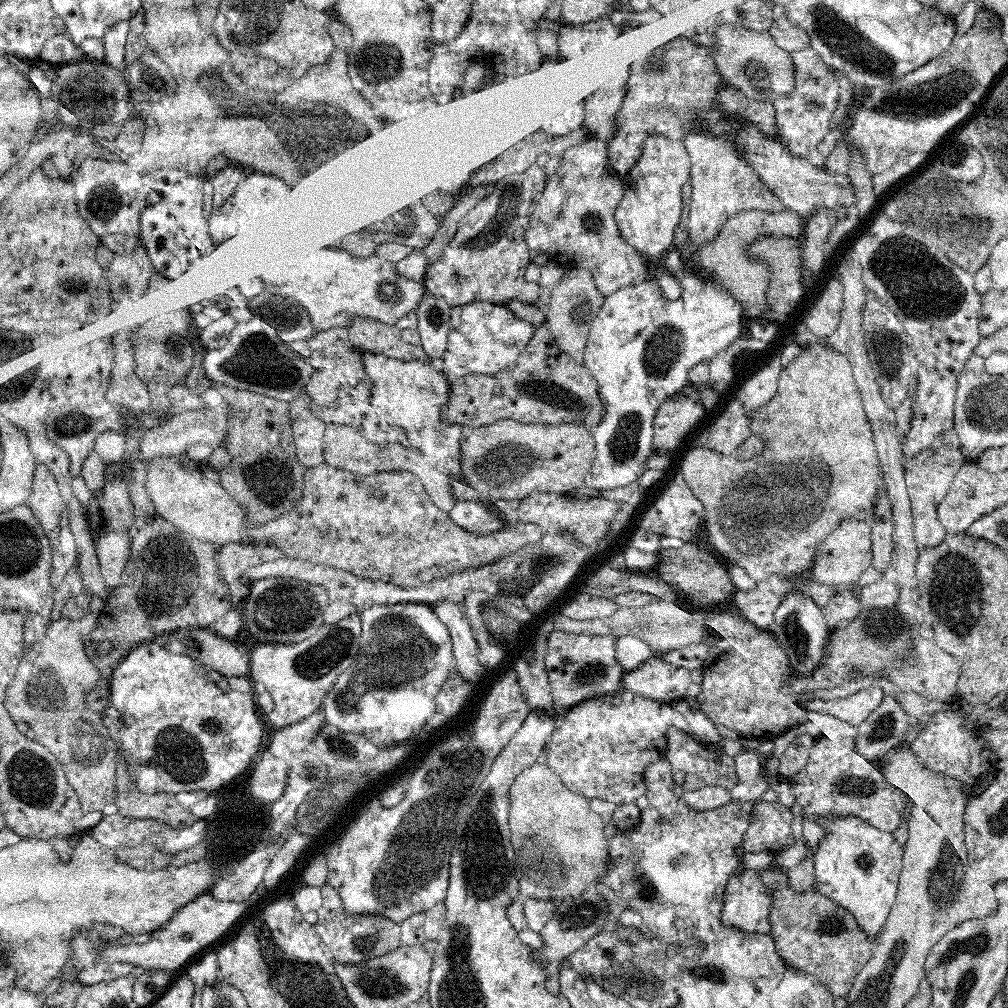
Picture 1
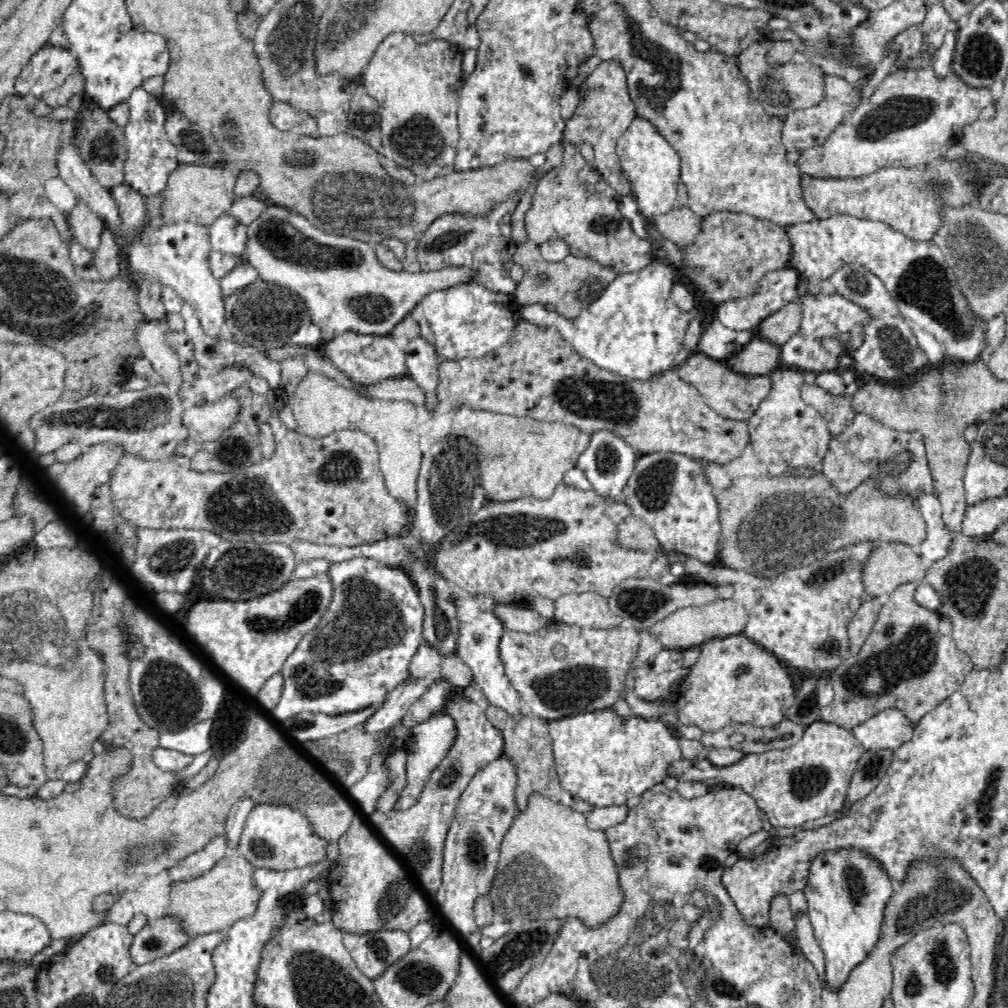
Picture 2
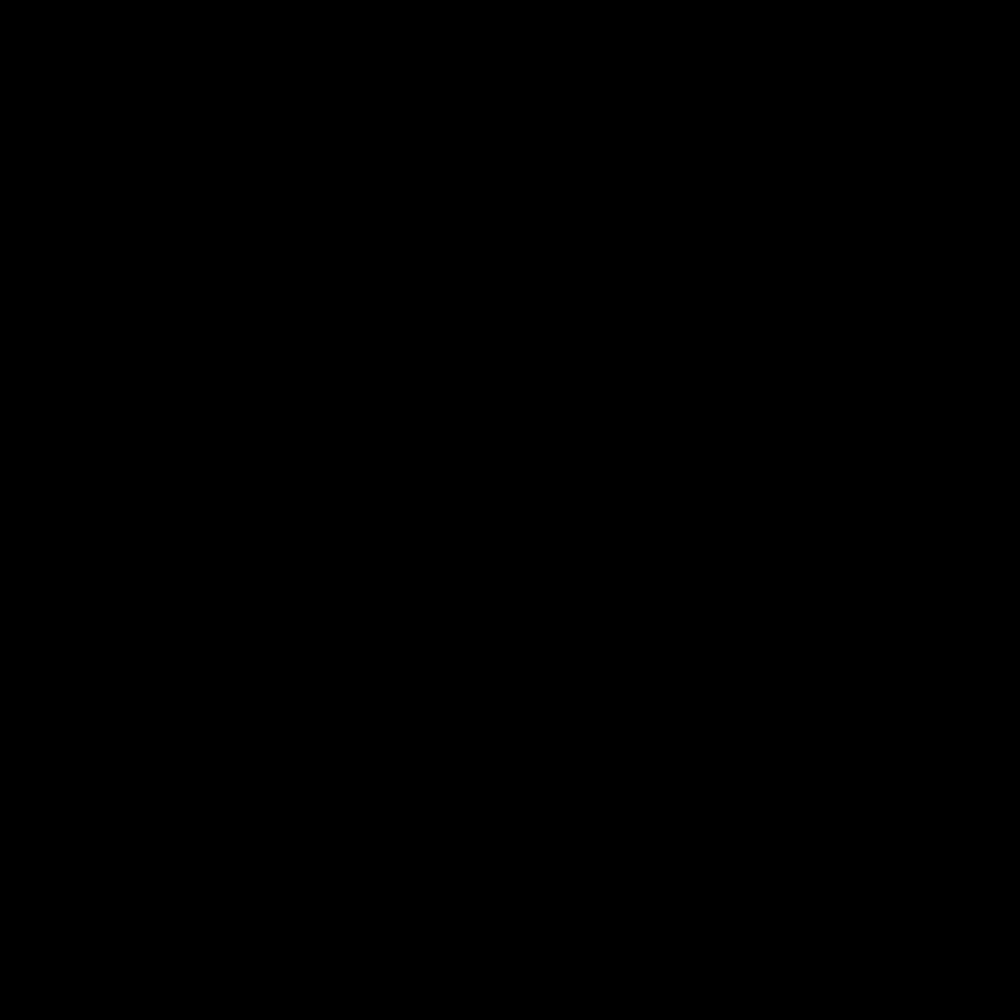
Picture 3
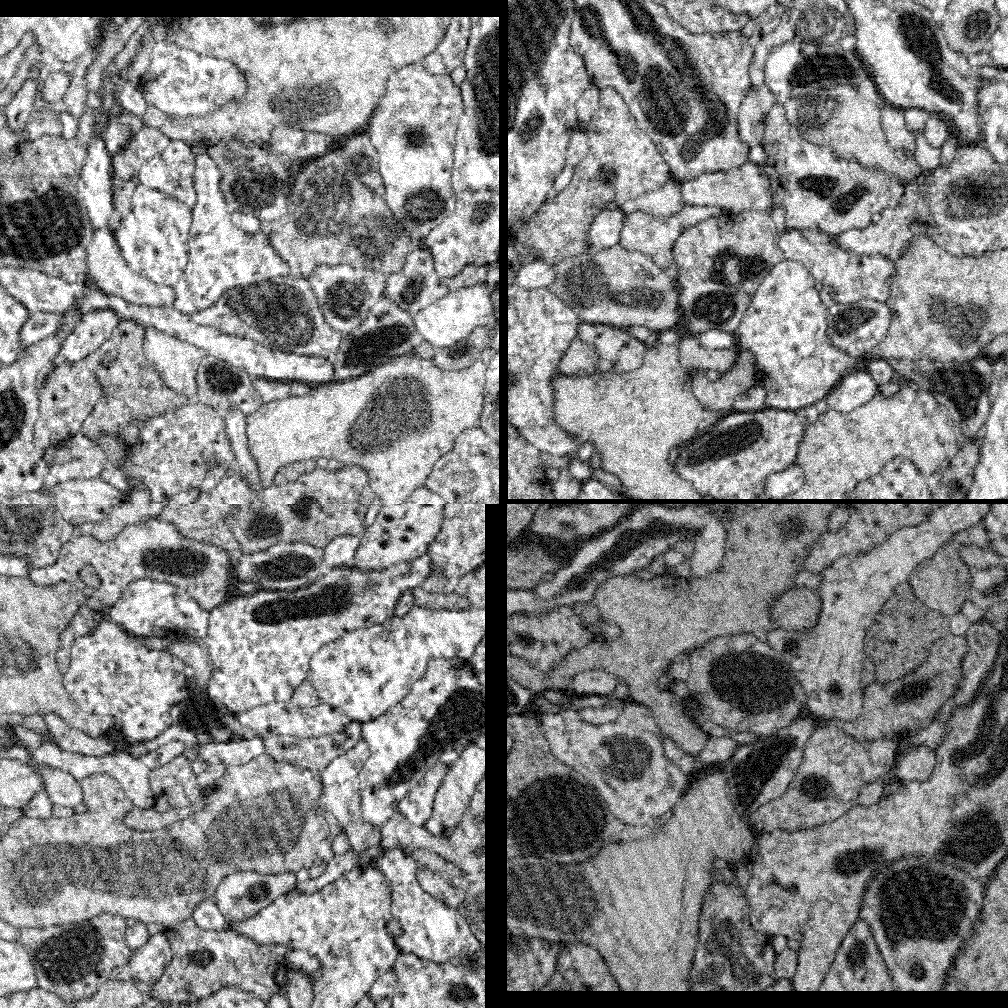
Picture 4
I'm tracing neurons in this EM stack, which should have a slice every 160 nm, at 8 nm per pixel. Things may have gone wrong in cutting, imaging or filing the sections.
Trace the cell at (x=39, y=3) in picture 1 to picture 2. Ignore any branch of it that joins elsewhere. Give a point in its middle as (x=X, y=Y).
(x=50, y=66)

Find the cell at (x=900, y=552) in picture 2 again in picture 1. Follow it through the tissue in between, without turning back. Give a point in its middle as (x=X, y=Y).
(x=845, y=556)

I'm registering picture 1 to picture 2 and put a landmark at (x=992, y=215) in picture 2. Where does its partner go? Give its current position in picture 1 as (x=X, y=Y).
(x=969, y=198)

